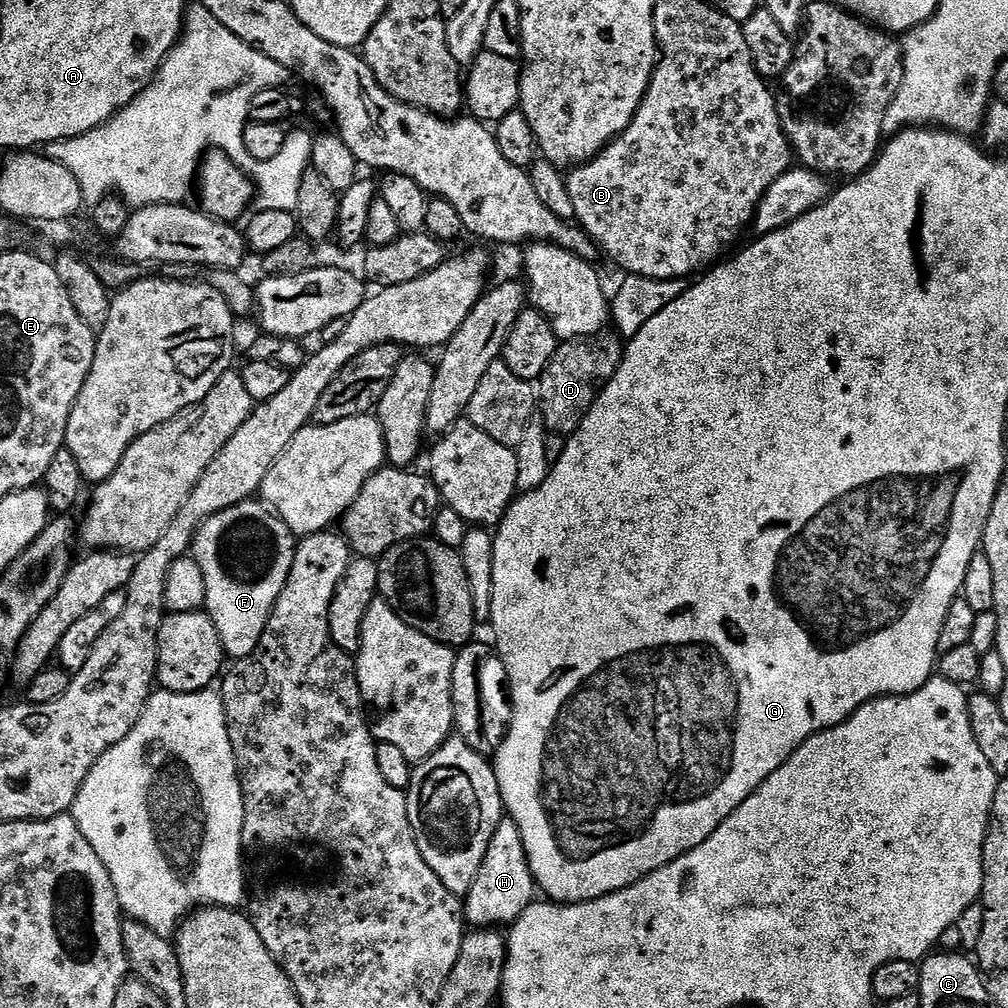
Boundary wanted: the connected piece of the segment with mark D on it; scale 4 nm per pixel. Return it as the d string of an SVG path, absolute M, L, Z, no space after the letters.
M612 330L586 336L583 340L569 340L557 347L552 365L542 377L542 419L549 433L567 438L582 426L590 406L594 406L610 378L614 378L625 347L625 341Z

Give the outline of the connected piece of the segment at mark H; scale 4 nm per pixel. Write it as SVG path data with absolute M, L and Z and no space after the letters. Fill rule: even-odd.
M510 818L501 819L494 830L494 838L490 838L490 846L486 850L486 858L482 858L482 866L478 870L478 878L474 878L474 886L470 886L467 896L463 897L464 919L473 929L511 926L515 920L537 899L536 879L532 876L530 862L526 858L526 846L522 842L522 830Z

